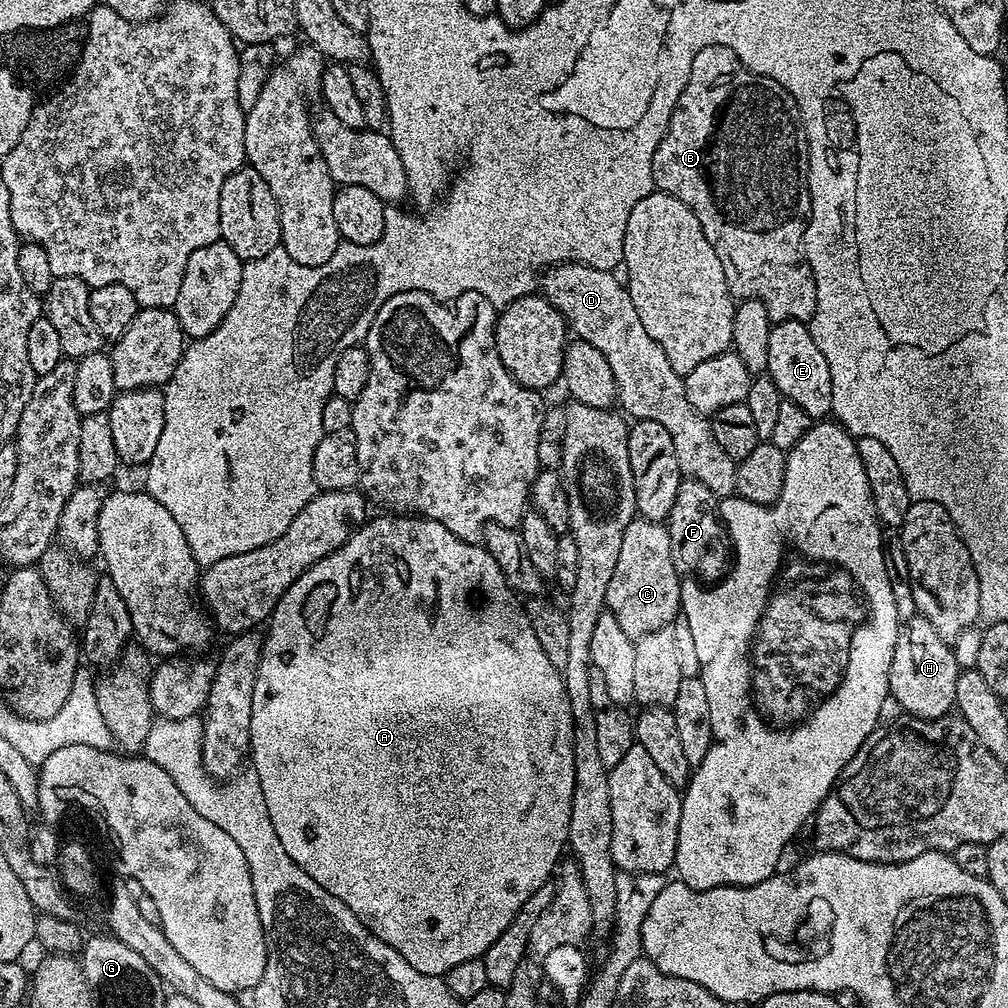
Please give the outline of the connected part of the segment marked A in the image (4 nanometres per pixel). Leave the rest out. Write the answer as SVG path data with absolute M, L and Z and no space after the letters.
M380 514L380 517L378 517L378 518L377 518L377 520L372 520L372 521L371 521L371 520L372 520L372 519L369 519L369 520L368 520L368 521L367 521L367 522L365 522L365 523L363 523L363 524L361 524L361 525L360 525L360 527L359 527L359 528L357 528L357 529L356 529L356 531L355 531L355 532L353 532L353 534L352 534L352 536L351 536L351 537L350 537L350 539L349 539L349 540L347 540L347 542L345 542L345 544L343 544L343 546L342 546L342 547L341 547L341 548L339 548L339 549L338 549L338 550L334 550L334 551L333 551L333 552L332 552L332 553L331 553L331 554L330 554L330 555L329 555L329 556L327 556L327 557L326 557L326 558L322 558L322 559L321 559L321 560L319 560L319 562L318 562L318 563L316 563L316 564L315 564L315 565L314 565L314 566L310 566L310 567L309 567L309 568L308 568L308 569L306 569L306 570L305 570L305 572L304 572L304 573L302 573L302 574L301 574L301 575L300 575L300 577L299 577L299 578L298 578L298 579L296 579L296 581L294 581L294 583L292 583L292 585L290 585L290 586L289 586L289 588L288 588L288 589L287 589L287 590L286 590L286 594L282 594L282 598L281 598L281 599L280 599L280 600L279 600L279 602L278 602L278 603L276 603L276 608L275 608L275 610L273 610L273 612L272 612L272 615L271 615L271 617L270 617L270 619L269 619L269 620L268 620L268 621L267 621L267 624L266 624L266 629L267 629L267 628L268 628L268 633L267 633L267 632L266 632L266 631L265 631L265 632L264 632L264 633L263 633L263 636L262 636L262 647L261 647L261 649L260 649L260 665L259 665L259 666L258 666L258 674L257 674L257 675L256 675L256 681L255 681L255 682L254 682L254 702L253 702L253 703L252 703L252 709L251 709L251 710L250 710L250 742L249 742L249 743L248 743L248 746L249 746L249 749L250 749L250 764L251 764L251 760L252 760L252 764L253 764L253 765L252 765L252 764L251 764L251 767L252 767L252 768L253 768L253 769L254 769L254 771L255 771L255 774L256 774L256 777L257 777L257 778L258 778L258 782L259 782L259 783L260 783L260 785L261 785L261 786L262 786L262 798L266 798L266 810L270 810L270 822L274 822L274 834L278 834L278 842L282 842L282 846L283 846L283 847L285 847L285 849L286 849L286 854L290 854L290 858L294 858L294 862L295 862L295 863L296 863L296 864L297 864L297 865L298 865L298 866L302 866L302 870L306 870L306 874L310 874L310 878L314 878L314 882L318 882L318 886L322 886L322 890L326 890L326 891L327 891L327 892L329 892L329 893L330 893L330 894L334 894L334 898L338 898L338 899L339 899L339 900L341 900L341 902L342 902L342 903L343 903L343 904L345 904L345 905L346 905L346 907L348 907L348 909L349 909L349 910L350 910L350 911L352 911L352 913L354 913L354 914L355 914L355 916L357 916L357 917L358 917L358 918L359 918L359 920L360 920L360 921L362 921L362 922L363 922L363 923L364 923L364 926L365 926L365 928L367 928L367 929L368 929L368 931L369 931L369 932L372 932L372 933L374 933L374 934L375 934L375 936L377 936L377 938L378 938L378 939L379 939L379 940L381 940L381 941L382 941L382 942L386 942L386 946L390 946L390 947L391 947L391 948L393 948L393 949L394 949L394 950L398 950L398 954L402 954L402 958L406 958L406 962L410 962L410 966L414 966L414 970L418 970L418 971L419 971L419 972L421 972L421 974L430 974L430 975L431 975L431 976L439 976L439 977L441 977L441 978L443 978L443 976L445 976L445 974L447 974L447 972L449 972L449 971L450 971L450 970L452 970L452 969L453 969L453 968L454 968L454 966L458 966L458 962L466 962L466 961L467 961L467 960L479 960L479 959L481 959L481 957L483 957L483 955L484 955L484 951L485 951L485 950L487 950L487 948L489 948L489 947L490 947L490 945L491 945L491 944L492 944L492 943L493 943L493 942L494 942L494 938L498 938L498 934L502 934L502 930L506 930L506 926L510 926L510 922L511 922L511 921L512 921L512 919L513 919L513 918L514 918L514 914L518 914L518 910L522 910L522 902L526 902L526 898L530 898L530 894L534 894L534 890L538 890L538 886L542 886L542 885L543 885L543 884L546 884L546 883L549 883L549 881L551 881L551 880L552 880L552 879L553 879L553 876L554 876L554 873L555 873L555 871L556 871L556 869L557 869L557 867L558 867L558 865L559 865L559 863L560 863L560 861L561 861L561 859L562 859L562 857L563 857L563 856L564 856L564 855L565 855L565 852L566 852L566 845L567 845L567 843L568 843L568 827L569 827L569 826L570 826L570 802L571 802L571 801L572 801L572 799L573 799L573 798L574 798L574 750L573 750L573 749L572 749L572 715L571 715L571 714L570 714L570 702L569 702L569 701L568 701L568 699L567 699L567 698L566 698L566 690L565 690L565 689L564 689L564 678L563 678L563 675L562 675L562 672L561 672L561 671L560 671L560 670L558 670L558 669L556 669L556 668L555 668L555 667L554 667L554 666L552 666L552 665L551 665L551 664L550 664L550 660L549 660L549 659L548 659L548 658L547 658L547 656L546 656L546 652L545 652L545 651L543 651L543 650L542 650L542 647L541 647L541 643L539 643L539 642L538 642L538 639L537 639L537 635L535 635L535 634L534 634L534 630L532 630L532 629L531 629L531 620L530 620L530 618L529 618L529 617L528 617L528 616L527 616L527 610L526 610L526 608L525 608L525 605L524 605L524 604L523 604L523 603L522 603L522 600L521 600L521 597L520 597L520 596L519 596L519 595L518 595L518 593L516 593L516 592L515 592L515 590L514 590L514 589L512 589L512 587L511 587L511 586L510 586L510 585L509 585L509 584L508 584L508 580L507 580L507 579L506 579L506 577L504 577L504 575L503 575L503 574L502 574L502 570L501 570L501 569L500 569L500 567L499 567L499 566L498 566L498 562L494 562L494 558L493 558L493 557L492 557L492 555L490 555L490 554L489 554L489 553L488 553L488 549L487 549L487 548L485 548L485 547L483 547L483 546L481 546L481 545L480 545L480 544L479 544L479 543L476 543L476 542L473 542L473 541L470 541L470 540L463 540L463 539L462 539L462 538L458 538L458 537L457 537L457 536L455 536L455 535L454 535L454 534L450 534L450 530L446 530L446 526L442 526L442 522L438 522L438 521L437 521L437 520L425 520L425 519L424 519L424 517L423 517L423 516L413 516L413 515L411 515L411 514Z

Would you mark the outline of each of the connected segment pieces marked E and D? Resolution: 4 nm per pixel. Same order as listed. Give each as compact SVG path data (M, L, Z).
M777 320L770 330L770 358L768 359L767 376L778 386L781 397L802 406L806 414L814 422L823 421L832 416L832 387L830 386L830 366L826 366L826 358L822 350L814 346L812 329L802 320Z
M569 262L551 265L539 277L538 284L542 289L542 295L564 315L569 329L579 339L590 342L590 346L594 346L594 350L600 351L602 358L610 362L619 407L633 421L659 422L670 433L670 438L674 438L674 454L678 457L681 477L702 482L702 486L706 486L718 498L733 495L736 491L737 461L732 460L730 454L722 450L718 438L714 438L711 419L705 413L694 410L694 406L690 406L684 389L684 377L676 373L674 366L670 366L670 360L666 358L658 342L654 342L654 338L646 334L646 326L642 326L642 318L638 318L638 310L634 310L634 302L630 302L627 287L622 283L621 277L620 280L618 277L616 272L594 270L594 266Z

